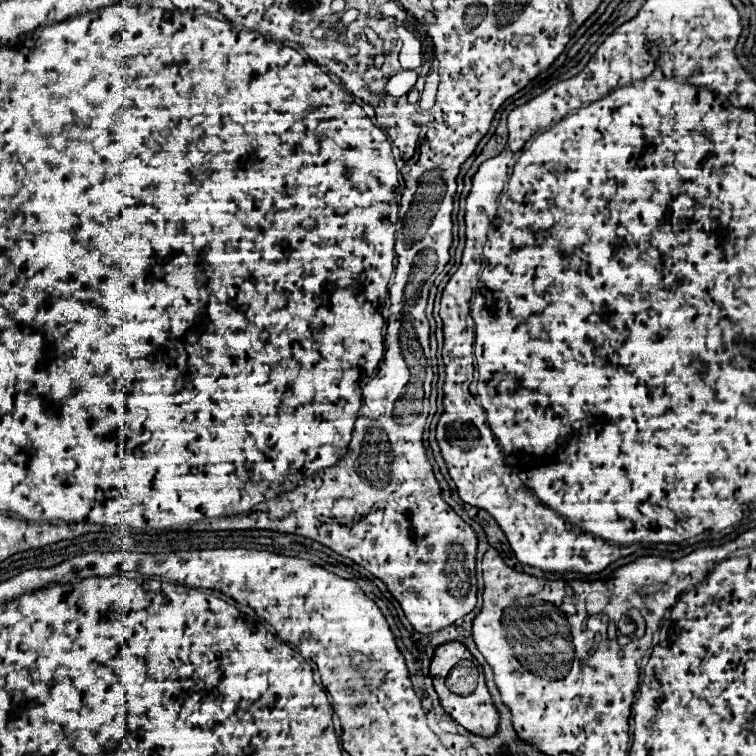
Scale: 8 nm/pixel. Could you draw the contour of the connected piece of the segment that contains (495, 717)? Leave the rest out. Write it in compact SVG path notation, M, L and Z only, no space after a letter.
M435 676L433 686L441 698L441 706L447 714L453 716L455 722L459 722L465 730L479 736L493 736L499 726L499 712L495 710L491 696L485 688L485 682L481 682L473 696L457 696L445 686L445 676Z

